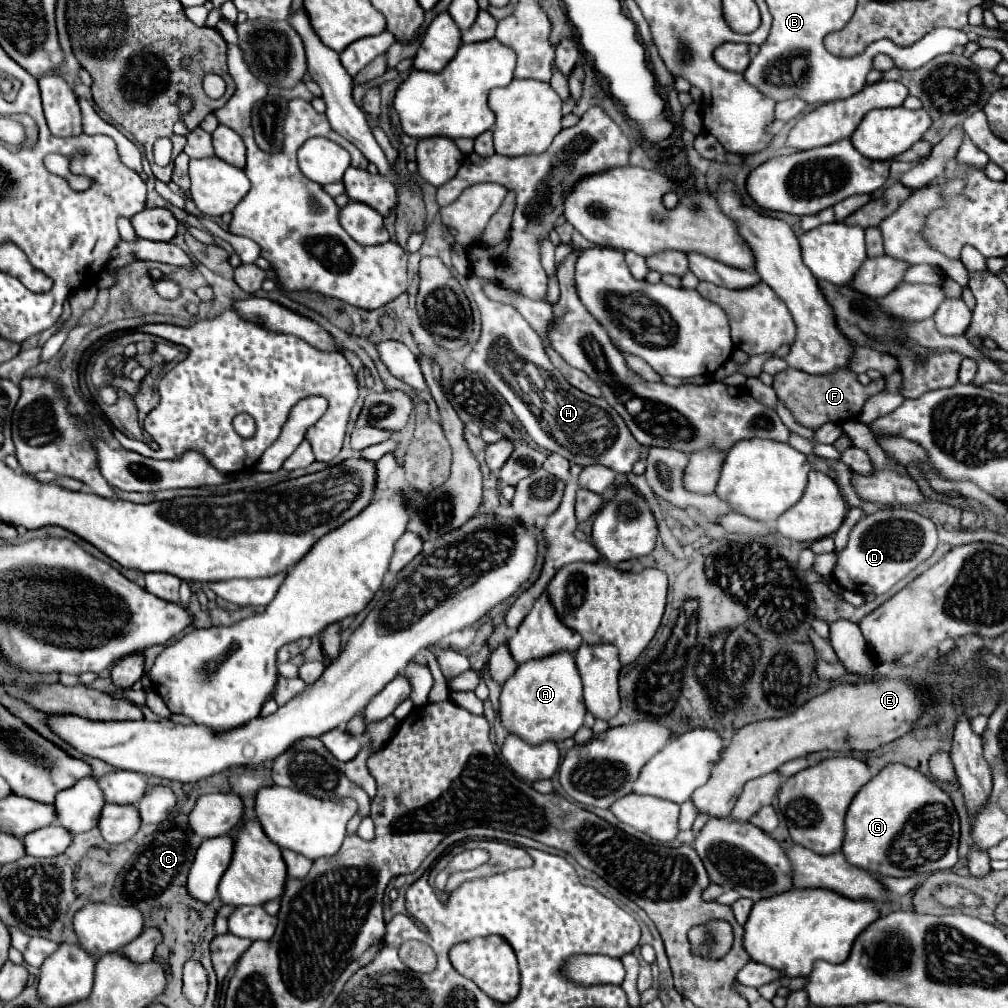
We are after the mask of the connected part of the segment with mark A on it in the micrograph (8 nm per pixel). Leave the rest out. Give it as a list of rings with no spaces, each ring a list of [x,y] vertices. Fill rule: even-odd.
[[[551,656],[551,660],[531,660],[531,664],[521,664],[503,684],[499,696],[501,726],[509,734],[523,738],[527,744],[537,746],[547,740],[559,742],[573,738],[583,726],[585,712],[581,678],[573,656]]]

